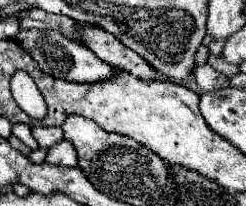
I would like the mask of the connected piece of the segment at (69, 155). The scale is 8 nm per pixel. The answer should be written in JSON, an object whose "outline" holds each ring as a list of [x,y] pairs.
{"outline":[[[63,139],[61,143],[55,143],[55,145],[47,151],[45,161],[47,161],[47,163],[53,163],[53,165],[63,165],[63,167],[75,167],[75,165],[77,165],[77,153],[75,153],[71,141]]]}

